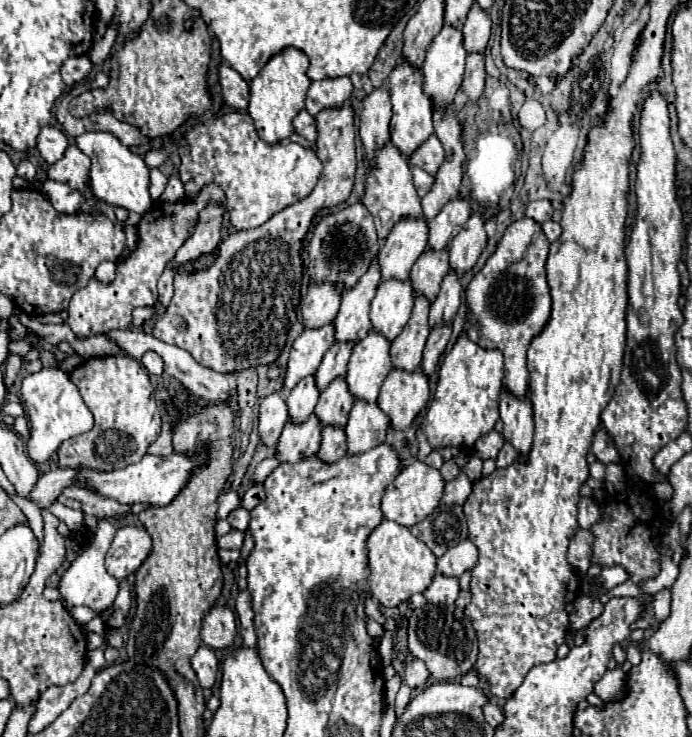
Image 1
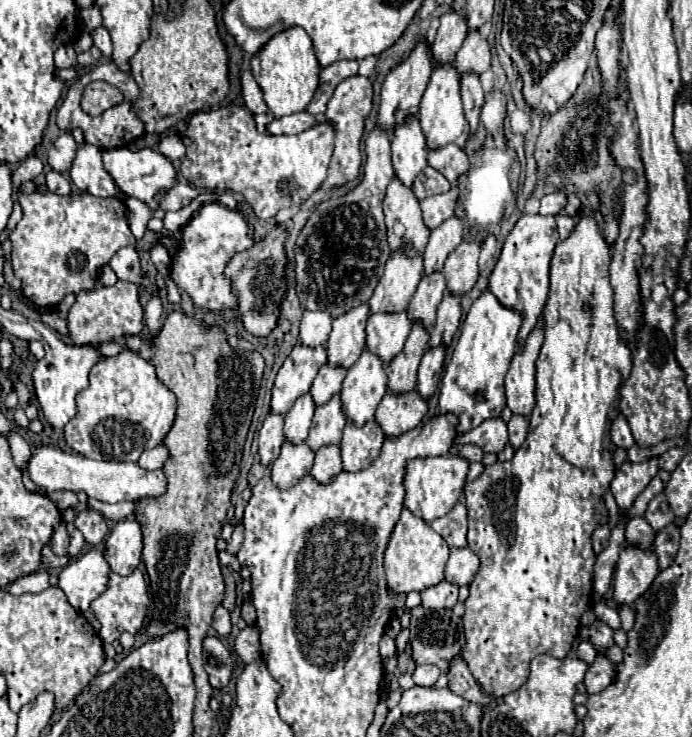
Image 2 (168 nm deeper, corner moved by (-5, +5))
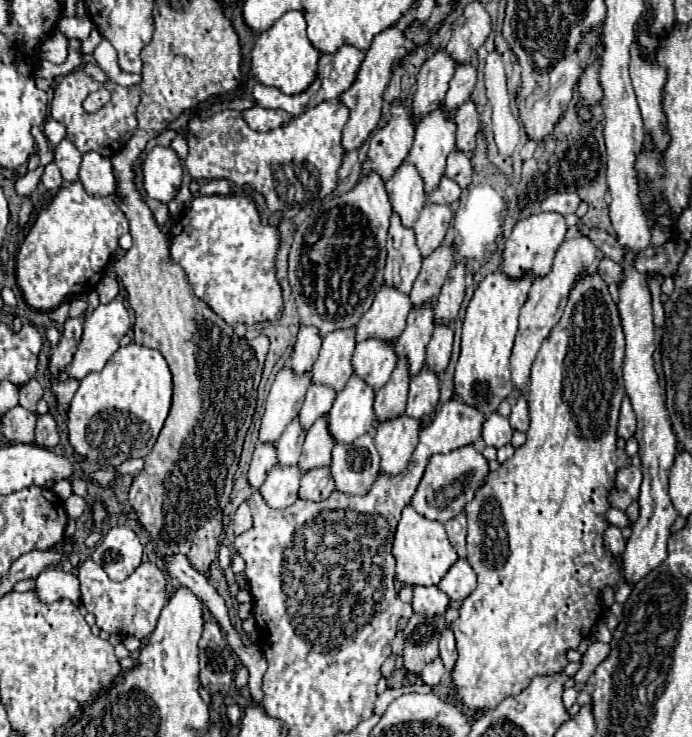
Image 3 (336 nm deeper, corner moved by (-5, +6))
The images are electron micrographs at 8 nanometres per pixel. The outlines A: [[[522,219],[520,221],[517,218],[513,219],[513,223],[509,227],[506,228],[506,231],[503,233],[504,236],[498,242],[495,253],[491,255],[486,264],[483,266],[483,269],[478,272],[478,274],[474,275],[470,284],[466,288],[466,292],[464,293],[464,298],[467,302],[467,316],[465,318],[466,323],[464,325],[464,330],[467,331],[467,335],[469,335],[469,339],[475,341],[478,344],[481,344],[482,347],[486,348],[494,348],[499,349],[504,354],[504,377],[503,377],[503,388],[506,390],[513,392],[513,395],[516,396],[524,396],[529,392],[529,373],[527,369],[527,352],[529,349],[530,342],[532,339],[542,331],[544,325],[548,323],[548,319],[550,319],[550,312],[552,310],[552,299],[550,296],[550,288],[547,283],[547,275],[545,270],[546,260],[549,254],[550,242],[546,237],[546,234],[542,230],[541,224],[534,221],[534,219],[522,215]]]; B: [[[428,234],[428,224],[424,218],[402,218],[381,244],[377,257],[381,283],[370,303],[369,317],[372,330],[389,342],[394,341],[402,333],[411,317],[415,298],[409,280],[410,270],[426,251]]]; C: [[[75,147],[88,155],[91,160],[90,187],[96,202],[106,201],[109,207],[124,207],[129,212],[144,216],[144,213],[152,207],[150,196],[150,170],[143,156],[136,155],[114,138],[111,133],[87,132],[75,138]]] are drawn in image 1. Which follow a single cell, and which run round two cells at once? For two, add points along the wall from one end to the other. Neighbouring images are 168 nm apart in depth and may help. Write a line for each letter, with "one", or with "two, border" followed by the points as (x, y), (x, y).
A: one
B: two, border (408, 280), (399, 281), (396, 278), (390, 278), (381, 282)
C: one

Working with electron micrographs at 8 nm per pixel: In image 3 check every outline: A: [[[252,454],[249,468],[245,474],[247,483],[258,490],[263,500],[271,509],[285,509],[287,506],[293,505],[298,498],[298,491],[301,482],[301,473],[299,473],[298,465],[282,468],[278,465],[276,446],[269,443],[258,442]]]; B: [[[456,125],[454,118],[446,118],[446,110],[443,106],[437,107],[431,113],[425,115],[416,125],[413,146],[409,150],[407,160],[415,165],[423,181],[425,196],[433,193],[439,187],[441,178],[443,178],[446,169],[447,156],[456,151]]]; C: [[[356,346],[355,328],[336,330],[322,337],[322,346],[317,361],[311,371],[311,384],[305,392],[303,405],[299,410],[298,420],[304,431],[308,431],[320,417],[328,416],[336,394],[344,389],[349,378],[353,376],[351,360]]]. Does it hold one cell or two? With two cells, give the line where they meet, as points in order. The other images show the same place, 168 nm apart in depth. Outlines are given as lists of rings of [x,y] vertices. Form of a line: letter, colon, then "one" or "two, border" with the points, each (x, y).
A: two, border (277, 463), (266, 474), (258, 490)
B: one
C: two, border (312, 384), (325, 384), (330, 386), (336, 393)

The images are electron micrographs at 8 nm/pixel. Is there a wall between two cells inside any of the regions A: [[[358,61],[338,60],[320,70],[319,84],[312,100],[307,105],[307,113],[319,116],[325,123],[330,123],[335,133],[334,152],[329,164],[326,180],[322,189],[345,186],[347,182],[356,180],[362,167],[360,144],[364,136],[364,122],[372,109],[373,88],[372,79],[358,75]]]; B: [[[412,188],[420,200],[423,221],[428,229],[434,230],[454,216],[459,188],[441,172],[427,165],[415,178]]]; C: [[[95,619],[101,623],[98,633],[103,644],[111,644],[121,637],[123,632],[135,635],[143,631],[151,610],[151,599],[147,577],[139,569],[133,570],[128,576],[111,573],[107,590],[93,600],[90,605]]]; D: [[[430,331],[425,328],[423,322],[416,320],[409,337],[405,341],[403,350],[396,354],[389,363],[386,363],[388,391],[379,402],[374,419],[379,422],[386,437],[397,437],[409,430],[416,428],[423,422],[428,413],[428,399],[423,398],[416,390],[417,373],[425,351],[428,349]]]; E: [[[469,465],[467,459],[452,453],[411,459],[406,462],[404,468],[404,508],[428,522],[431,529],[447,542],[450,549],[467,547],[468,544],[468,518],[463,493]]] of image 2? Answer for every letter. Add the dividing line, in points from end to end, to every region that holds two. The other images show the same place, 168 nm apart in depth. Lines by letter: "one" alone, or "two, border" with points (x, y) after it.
A: two, border (357, 75), (346, 77), (333, 90), (320, 116)
B: two, border (453, 184), (446, 191), (434, 193), (420, 200)
C: one
D: two, border (415, 389), (403, 393), (388, 391)
E: two, border (462, 500), (458, 500), (442, 516), (436, 517), (429, 523)

